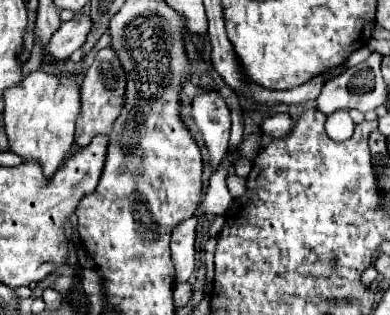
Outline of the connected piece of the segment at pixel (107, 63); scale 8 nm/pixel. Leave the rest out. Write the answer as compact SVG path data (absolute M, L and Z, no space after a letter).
M105 47L97 53L93 65L85 73L83 85L81 85L81 115L77 119L77 129L75 129L75 143L77 145L87 145L95 135L107 135L111 131L113 121L119 117L119 111L125 105L125 73L115 57L115 53Z

